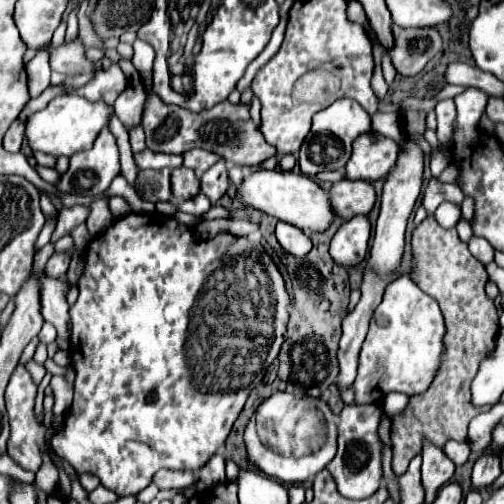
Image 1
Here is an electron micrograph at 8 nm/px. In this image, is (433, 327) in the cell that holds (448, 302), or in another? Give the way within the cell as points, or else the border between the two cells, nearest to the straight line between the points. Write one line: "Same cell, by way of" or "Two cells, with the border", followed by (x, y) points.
Two cells, with the border (414, 283), (425, 294), (428, 294), (437, 301), (443, 315), (445, 347), (440, 366)

